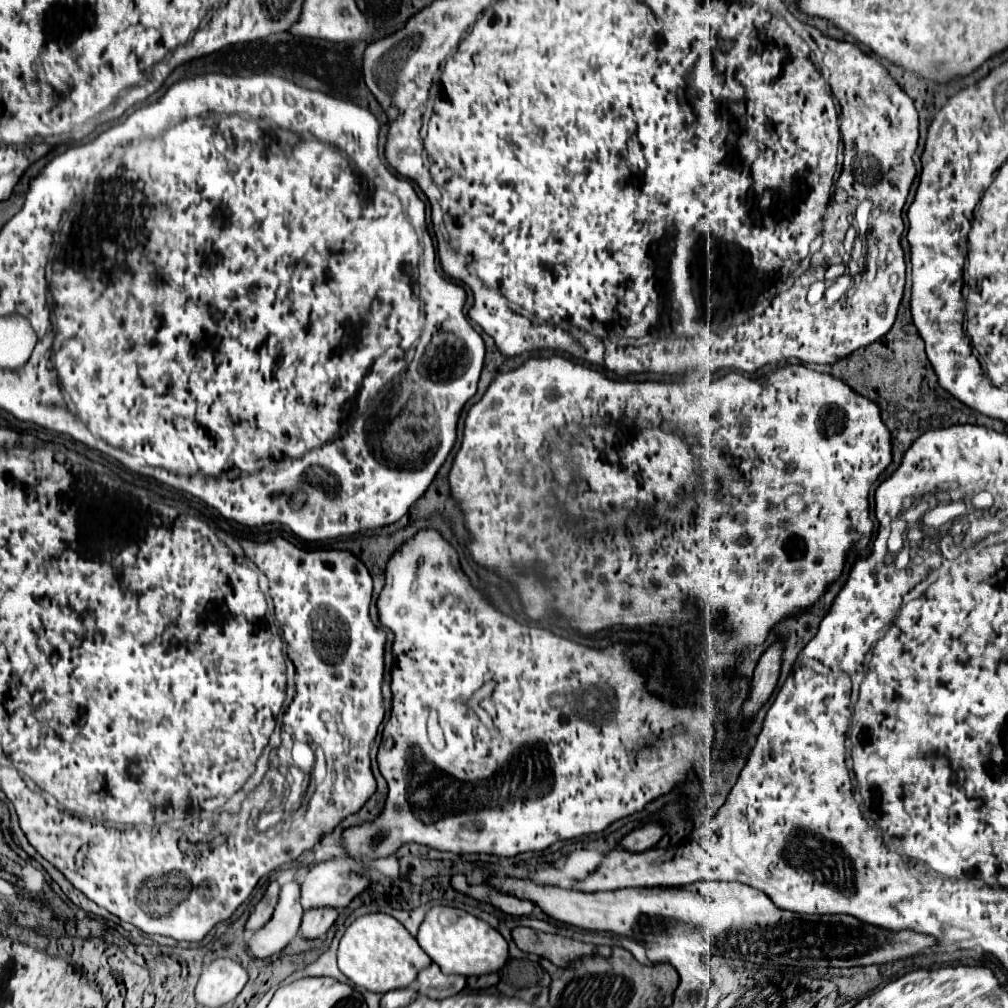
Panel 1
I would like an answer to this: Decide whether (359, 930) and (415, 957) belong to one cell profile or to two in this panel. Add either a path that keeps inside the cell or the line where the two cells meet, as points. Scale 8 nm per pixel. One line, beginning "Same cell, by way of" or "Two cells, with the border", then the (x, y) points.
Same cell, by way of (360, 927), (395, 931)

